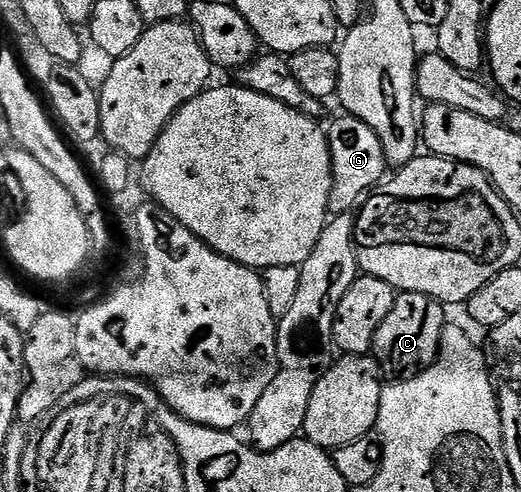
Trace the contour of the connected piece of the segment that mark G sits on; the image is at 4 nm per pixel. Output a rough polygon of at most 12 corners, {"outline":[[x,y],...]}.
{"outline":[[337,117],[328,212],[355,211],[389,164],[370,124]]}

